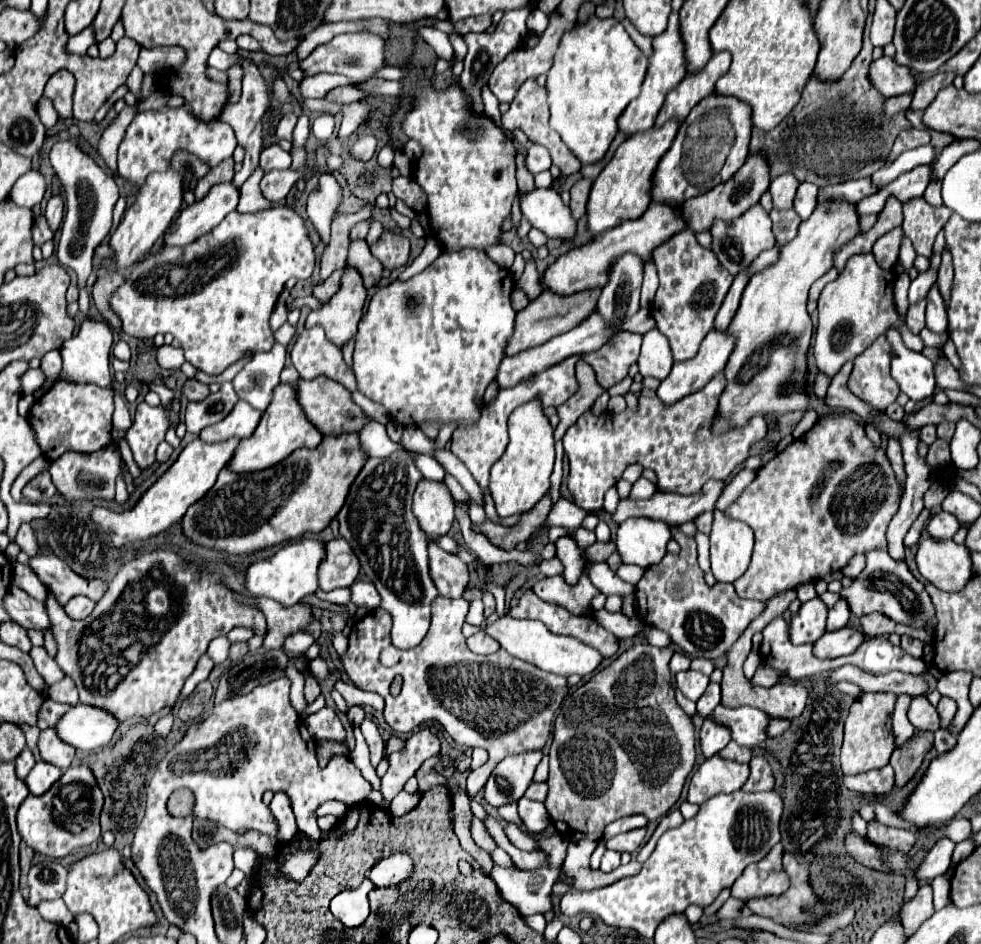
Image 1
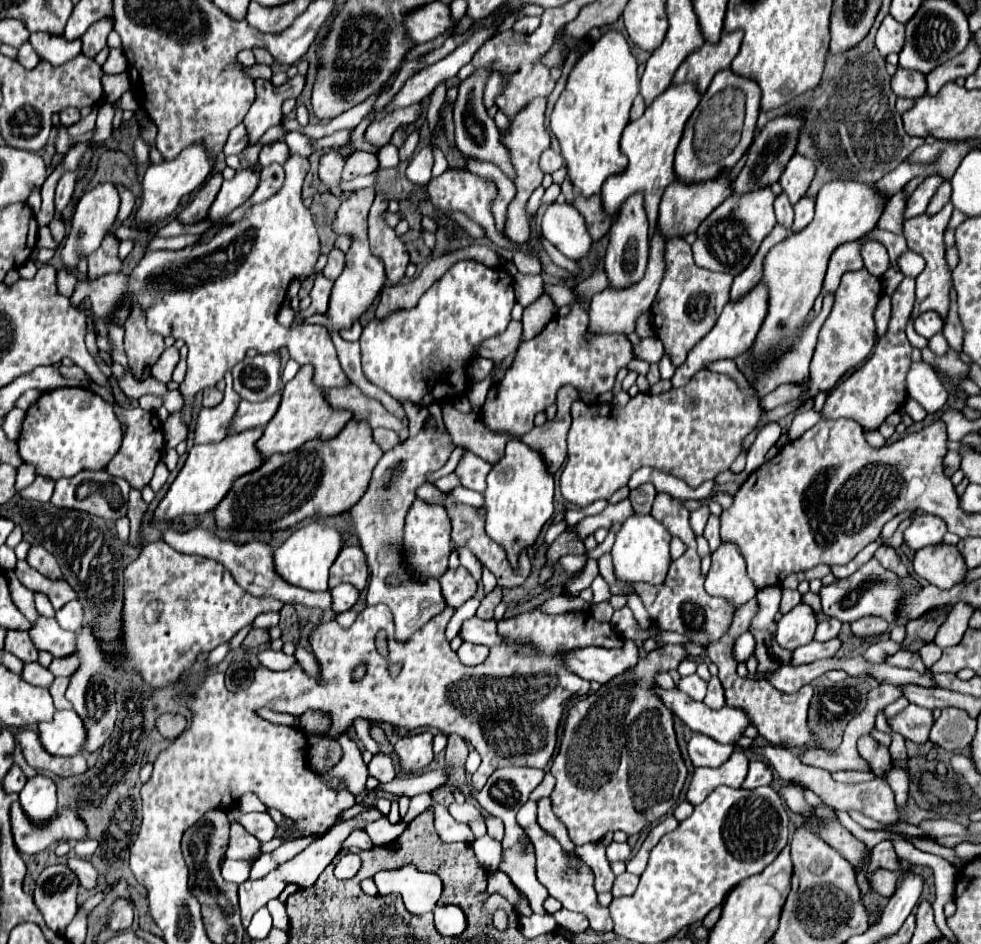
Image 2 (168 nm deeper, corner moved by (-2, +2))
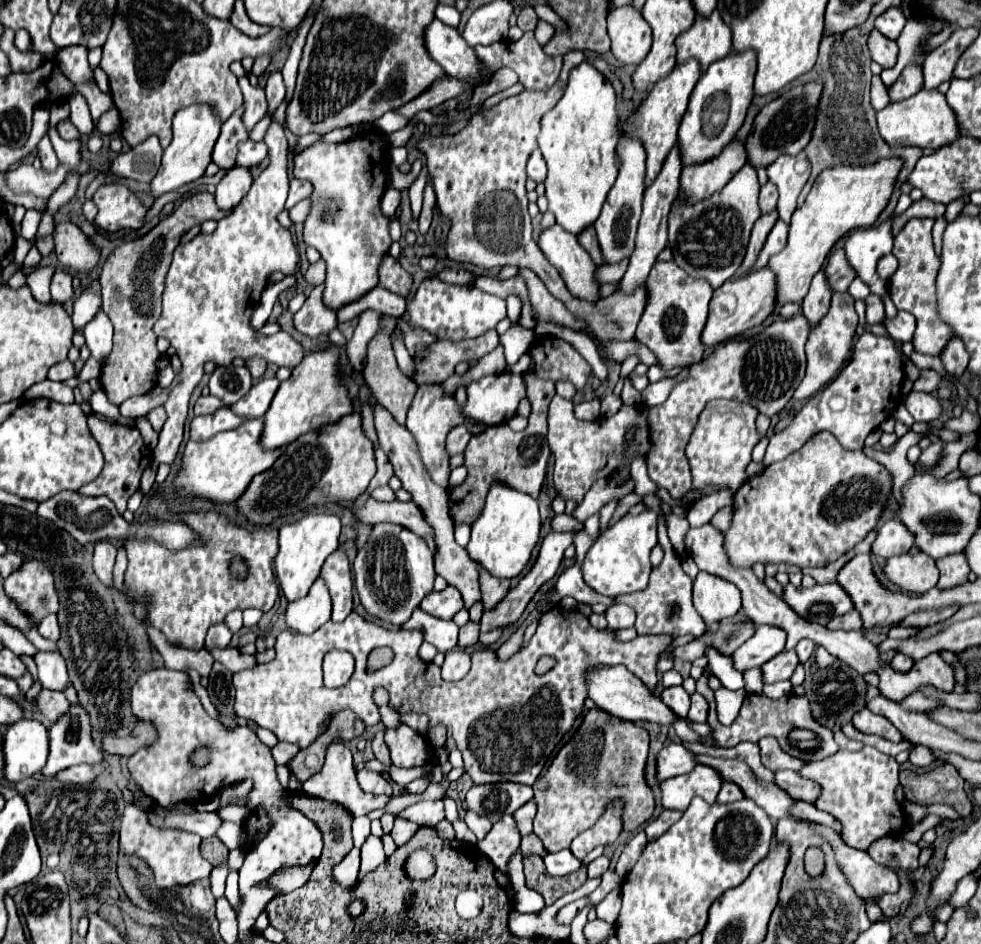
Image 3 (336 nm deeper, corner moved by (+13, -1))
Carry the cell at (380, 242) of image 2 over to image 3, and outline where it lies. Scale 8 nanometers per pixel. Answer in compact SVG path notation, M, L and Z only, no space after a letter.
M386 255L380 265L380 285L396 295L408 297L412 289L412 275L404 271L396 259Z

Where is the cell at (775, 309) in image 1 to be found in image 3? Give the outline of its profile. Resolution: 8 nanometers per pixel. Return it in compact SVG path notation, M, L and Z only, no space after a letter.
M890 157L868 165L836 165L824 169L808 193L802 207L798 207L790 221L786 247L770 257L768 267L776 273L778 297L776 307L786 301L802 301L808 293L812 277L822 269L834 243L852 229L868 229L876 223L878 215L886 209L896 177L904 159Z

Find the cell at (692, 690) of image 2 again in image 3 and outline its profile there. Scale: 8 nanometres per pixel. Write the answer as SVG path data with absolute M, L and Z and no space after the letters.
M682 685L664 689L662 695L660 695L660 699L664 701L666 707L672 709L672 713L676 713L676 717L686 719L686 713L688 713L688 707L690 707L690 695L684 691Z

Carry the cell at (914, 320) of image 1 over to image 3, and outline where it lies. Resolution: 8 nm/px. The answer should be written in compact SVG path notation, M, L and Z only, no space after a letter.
M912 219L894 237L892 255L900 265L888 281L888 293L898 311L908 311L916 317L916 331L912 337L914 351L938 357L940 349L944 349L944 345L948 343L948 337L956 337L956 331L940 319L936 309L936 275L940 269L940 259L936 257L932 245L932 225L934 219Z

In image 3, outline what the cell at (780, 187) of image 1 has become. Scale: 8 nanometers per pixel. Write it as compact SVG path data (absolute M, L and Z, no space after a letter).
M804 151L798 155L780 155L772 165L768 165L768 177L778 185L778 213L780 219L788 223L796 209L796 199L810 177L810 161Z

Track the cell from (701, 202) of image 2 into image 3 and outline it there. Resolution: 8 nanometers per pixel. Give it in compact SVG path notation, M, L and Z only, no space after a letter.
M730 141L730 145L724 147L724 151L706 163L686 165L682 169L680 177L680 193L684 193L690 201L702 201L704 197L710 197L712 193L720 191L734 173L746 163L746 149L740 141Z

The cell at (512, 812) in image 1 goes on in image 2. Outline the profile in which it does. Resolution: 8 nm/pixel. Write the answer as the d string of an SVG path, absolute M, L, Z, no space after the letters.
M485 836L485 838L479 838L473 842L473 850L475 850L475 856L481 862L481 866L485 866L485 870L499 868L501 860L503 860L503 844L501 842Z

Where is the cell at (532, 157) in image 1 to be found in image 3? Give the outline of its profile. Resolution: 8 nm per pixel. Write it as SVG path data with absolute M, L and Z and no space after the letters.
M538 149L528 159L528 177L534 179L536 183L544 183L544 177L546 177L546 161L542 159L542 153Z

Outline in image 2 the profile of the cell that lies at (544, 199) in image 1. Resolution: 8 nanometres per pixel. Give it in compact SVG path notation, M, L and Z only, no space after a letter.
M553 202L541 220L541 234L567 258L581 258L591 248L591 236L585 220L573 204Z

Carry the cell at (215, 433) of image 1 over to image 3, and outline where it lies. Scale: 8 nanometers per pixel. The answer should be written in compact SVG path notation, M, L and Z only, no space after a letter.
M276 377L272 379L260 379L258 383L252 385L252 389L248 391L246 397L242 397L238 403L232 405L232 411L236 415L242 415L242 417L262 417L266 411L268 411L268 405L278 389L280 381Z

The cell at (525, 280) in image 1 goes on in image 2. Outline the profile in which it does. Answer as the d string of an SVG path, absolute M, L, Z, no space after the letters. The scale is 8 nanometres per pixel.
M541 294L523 312L523 320L521 320L523 322L523 340L529 340L535 334L539 334L553 316L555 316L553 298L549 294Z

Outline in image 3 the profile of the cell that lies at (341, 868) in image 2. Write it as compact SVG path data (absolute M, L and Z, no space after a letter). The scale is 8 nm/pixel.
M352 849L342 863L338 863L334 867L334 877L338 879L338 883L346 889L351 889L357 882L358 871L360 867L360 851Z

